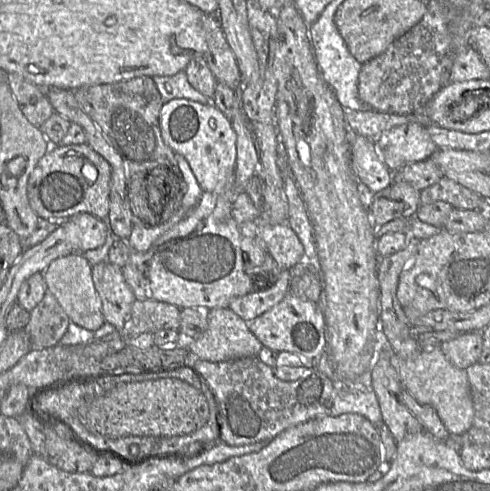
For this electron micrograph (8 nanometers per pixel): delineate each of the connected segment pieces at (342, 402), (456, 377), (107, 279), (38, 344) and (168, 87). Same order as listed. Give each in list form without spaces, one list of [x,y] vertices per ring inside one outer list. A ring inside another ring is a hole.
[[[368,372],[362,383],[335,383],[334,399],[329,416],[354,413],[365,417],[373,425],[382,424],[382,415],[375,392],[368,385]]]
[[[440,347],[423,349],[417,357],[408,359],[392,354],[390,361],[399,376],[402,388],[436,410],[451,438],[459,438],[473,426],[474,406],[467,373],[449,362]]]
[[[108,260],[98,263],[92,266],[92,279],[101,300],[105,321],[114,326],[116,331],[121,331],[125,322],[131,318],[132,305],[136,300],[132,289],[125,281],[122,268],[117,267]]]
[[[50,292],[30,311],[29,323],[24,328],[32,349],[52,348],[59,344],[67,331],[70,319]]]
[[[184,71],[173,76],[154,76],[152,78],[161,94],[163,103],[178,98],[186,98],[201,104],[211,102],[210,99],[192,87]]]

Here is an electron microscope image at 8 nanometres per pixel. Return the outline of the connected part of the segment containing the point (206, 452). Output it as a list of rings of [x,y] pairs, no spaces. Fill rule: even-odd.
[[[217,441],[213,445],[202,450],[198,456],[184,461],[183,474],[201,465],[215,464],[235,456],[257,452],[264,448],[269,442],[270,441],[260,441],[243,446],[230,446],[221,441]]]

